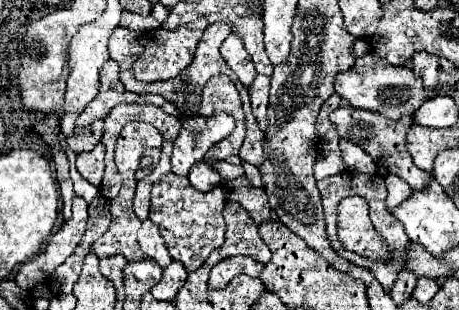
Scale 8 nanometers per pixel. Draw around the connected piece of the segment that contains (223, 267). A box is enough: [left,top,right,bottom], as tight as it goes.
[207,255,263,289]

